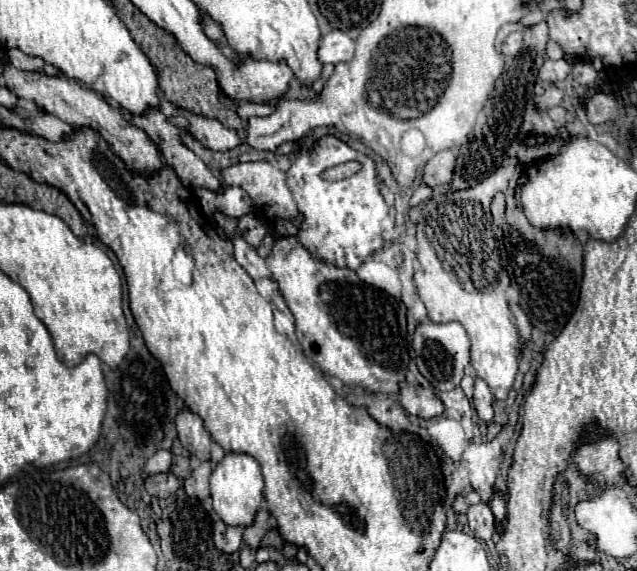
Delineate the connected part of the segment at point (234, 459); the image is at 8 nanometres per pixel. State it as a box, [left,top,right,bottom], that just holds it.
[210,453,264,527]

